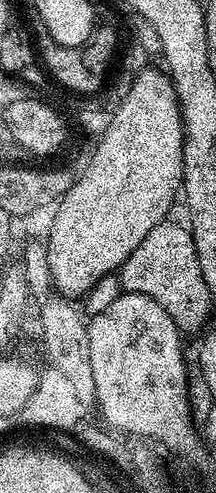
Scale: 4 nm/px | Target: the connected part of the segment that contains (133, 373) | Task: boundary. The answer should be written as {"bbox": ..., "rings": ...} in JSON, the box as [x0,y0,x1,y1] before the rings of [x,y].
{"bbox":[87,292,196,450],"rings":[[[121,292],[118,299],[114,299],[114,303],[110,303],[110,307],[93,312],[93,317],[87,322],[88,337],[89,337],[89,366],[93,368],[94,375],[94,391],[96,396],[99,397],[101,405],[104,405],[104,412],[108,414],[108,418],[115,422],[118,426],[127,426],[128,429],[136,430],[139,433],[152,434],[153,437],[158,437],[160,440],[165,441],[173,448],[181,450],[189,450],[193,448],[192,433],[196,430],[195,421],[188,425],[188,418],[185,416],[187,410],[185,406],[190,402],[188,396],[188,365],[184,362],[184,341],[182,332],[175,325],[174,320],[164,310],[158,302],[154,299],[148,298],[144,294]]]}

